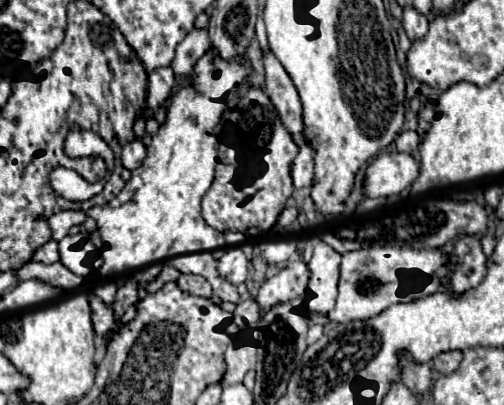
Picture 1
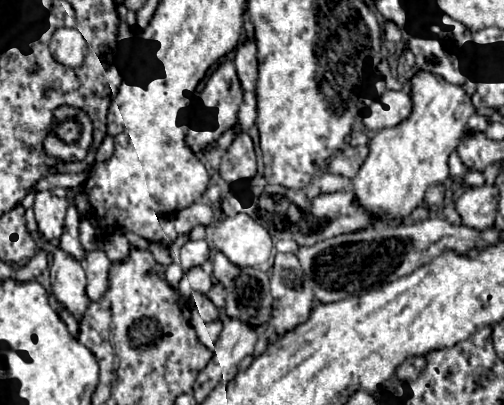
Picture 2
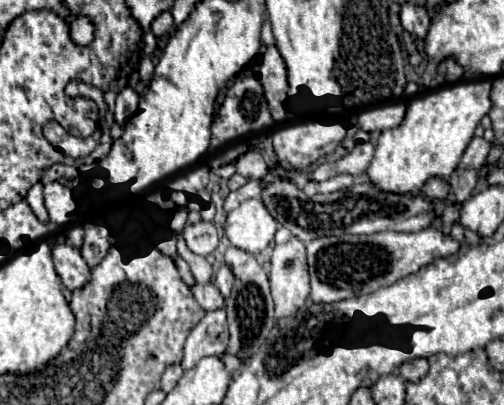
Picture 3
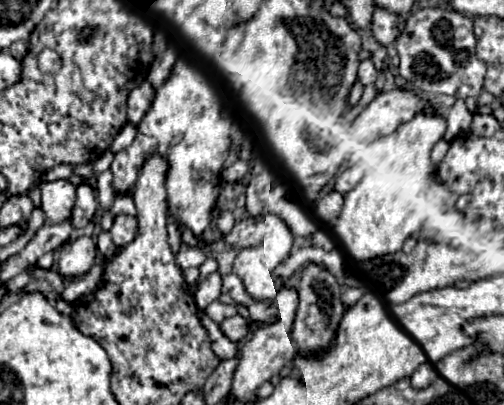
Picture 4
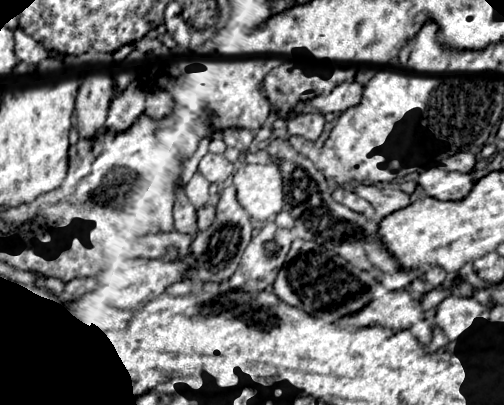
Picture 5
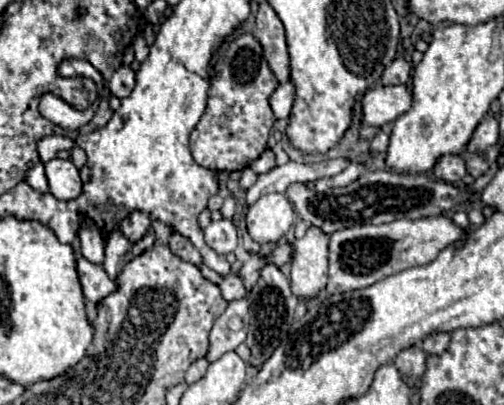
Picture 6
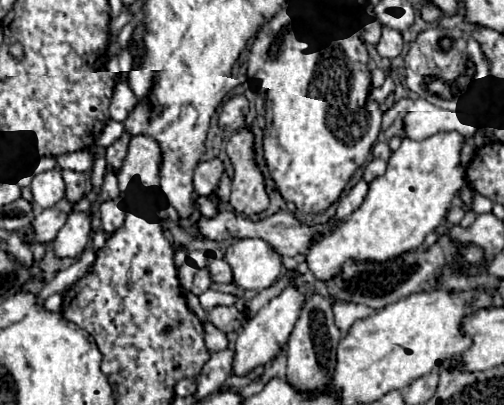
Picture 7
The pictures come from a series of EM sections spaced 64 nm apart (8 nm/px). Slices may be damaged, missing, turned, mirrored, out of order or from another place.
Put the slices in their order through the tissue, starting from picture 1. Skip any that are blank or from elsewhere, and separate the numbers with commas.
1, 6, 3, 5, 2, 4, 7

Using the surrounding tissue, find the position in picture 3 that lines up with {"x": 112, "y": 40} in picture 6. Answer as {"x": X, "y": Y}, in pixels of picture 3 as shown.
{"x": 115, "y": 62}

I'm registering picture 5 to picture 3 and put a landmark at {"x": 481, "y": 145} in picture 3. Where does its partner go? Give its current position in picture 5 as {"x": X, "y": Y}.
{"x": 497, "y": 260}

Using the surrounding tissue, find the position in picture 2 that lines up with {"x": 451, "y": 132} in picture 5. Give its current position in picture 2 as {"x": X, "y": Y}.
{"x": 350, "y": 66}

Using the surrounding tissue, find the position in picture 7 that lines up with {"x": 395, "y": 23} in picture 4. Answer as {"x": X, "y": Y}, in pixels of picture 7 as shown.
{"x": 400, "y": 36}

